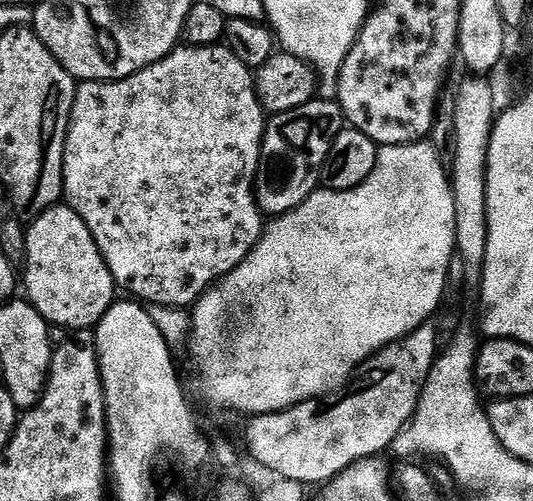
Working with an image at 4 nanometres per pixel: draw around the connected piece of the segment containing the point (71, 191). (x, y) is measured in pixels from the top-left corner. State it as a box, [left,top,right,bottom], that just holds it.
[62,44,268,307]

